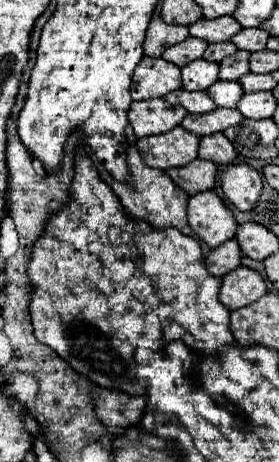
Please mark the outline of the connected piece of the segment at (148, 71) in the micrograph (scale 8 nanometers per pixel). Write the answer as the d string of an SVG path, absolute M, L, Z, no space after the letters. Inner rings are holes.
M144 56L134 70L132 78L132 100L162 98L164 94L178 90L182 86L180 68L162 60Z

